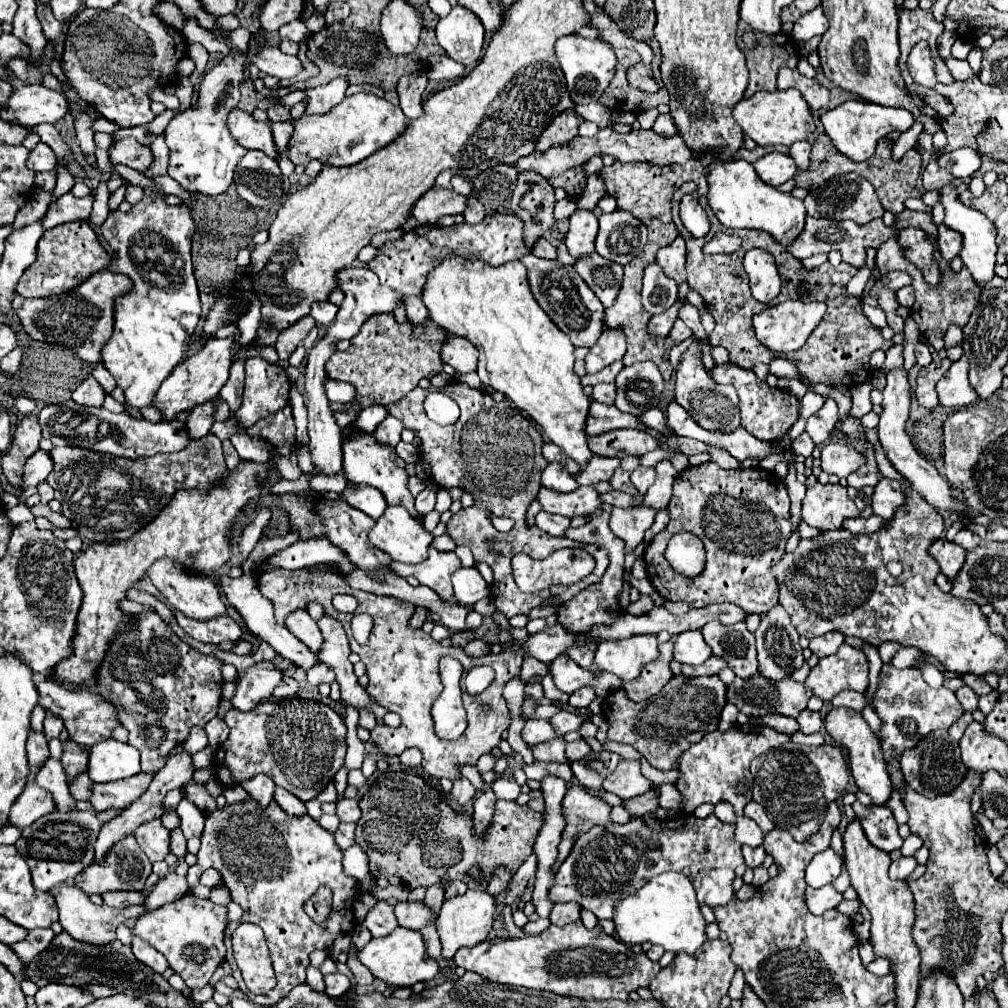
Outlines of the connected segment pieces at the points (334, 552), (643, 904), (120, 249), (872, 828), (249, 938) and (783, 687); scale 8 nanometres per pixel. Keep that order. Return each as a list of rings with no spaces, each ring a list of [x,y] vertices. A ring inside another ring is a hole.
[[[326,536],[320,538],[308,538],[308,540],[300,540],[280,552],[276,552],[274,556],[270,556],[266,560],[266,568],[304,568],[304,566],[314,566],[314,564],[336,564],[338,568],[342,568],[344,572],[350,572],[352,568],[356,568],[356,564],[348,558],[348,554],[338,548],[336,544],[332,544]]]
[[[664,872],[652,878],[646,886],[642,886],[634,896],[618,902],[614,912],[616,934],[626,944],[660,944],[670,952],[686,952],[694,954],[708,938],[706,938],[706,920],[700,912],[700,904],[696,900],[696,890],[692,882],[678,872]]]
[[[144,188],[144,198],[132,206],[128,214],[110,212],[106,222],[100,226],[102,236],[114,250],[114,258],[110,270],[128,274],[134,282],[134,290],[116,302],[114,314],[114,334],[110,342],[106,342],[102,350],[102,362],[114,376],[116,384],[124,390],[126,404],[134,408],[152,406],[156,388],[162,380],[182,362],[196,326],[200,322],[200,294],[196,286],[196,278],[192,274],[192,260],[190,260],[190,242],[194,234],[194,220],[186,206],[168,206],[162,202],[162,192],[154,188]]]
[[[854,802],[854,812],[862,822],[862,828],[868,836],[868,840],[884,850],[884,852],[892,852],[896,848],[902,846],[902,838],[898,834],[898,824],[894,820],[894,814],[890,808],[886,806],[864,806],[860,802]]]
[[[240,924],[232,934],[232,948],[250,992],[259,995],[274,988],[276,976],[262,928],[256,924]]]
[[[762,676],[750,678],[750,682],[736,678],[726,692],[728,702],[736,704],[746,716],[764,716],[768,712],[776,712],[798,718],[810,696],[812,690],[794,682],[792,678],[786,682],[770,682]]]

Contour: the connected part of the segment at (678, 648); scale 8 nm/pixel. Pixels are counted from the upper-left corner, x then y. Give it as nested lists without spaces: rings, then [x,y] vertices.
[[[688,630],[676,636],[674,658],[682,664],[700,666],[704,660],[712,656],[712,648],[704,642],[700,630]]]

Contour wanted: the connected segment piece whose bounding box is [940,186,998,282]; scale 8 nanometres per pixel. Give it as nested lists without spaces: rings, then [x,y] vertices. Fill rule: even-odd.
[[[944,186],[940,188],[942,192],[942,198],[940,202],[944,204],[946,208],[946,218],[944,218],[944,224],[956,232],[960,232],[964,236],[964,242],[962,242],[962,252],[960,252],[960,258],[964,262],[964,266],[970,270],[970,274],[974,276],[976,282],[990,282],[994,278],[994,268],[996,268],[996,250],[998,250],[998,244],[996,244],[996,230],[994,230],[994,224],[978,210],[972,210],[972,208],[966,208],[964,204],[960,204],[958,200],[958,192],[954,190],[954,186]]]

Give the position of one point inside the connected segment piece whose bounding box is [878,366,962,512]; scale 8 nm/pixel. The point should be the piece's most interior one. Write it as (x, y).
(897, 395)

